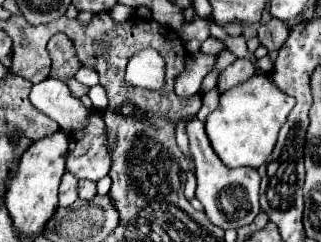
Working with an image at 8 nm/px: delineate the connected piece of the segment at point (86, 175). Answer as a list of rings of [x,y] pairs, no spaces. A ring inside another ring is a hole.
[[[93,116],[83,132],[71,134],[67,170],[79,180],[93,180],[107,176],[111,156],[105,140],[105,122],[101,116]]]

